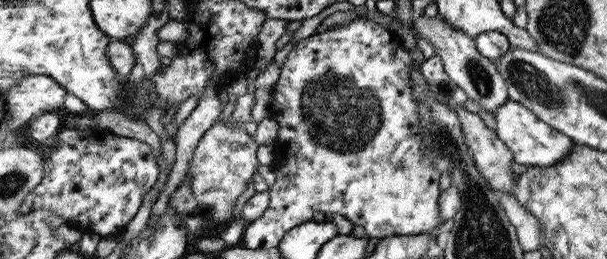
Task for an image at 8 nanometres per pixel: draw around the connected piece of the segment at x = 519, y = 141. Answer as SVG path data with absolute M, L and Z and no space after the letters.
M508 98L507 102L495 111L494 116L497 123L496 135L513 153L513 162L517 164L551 167L564 160L564 157L569 156L574 149L575 142L569 138L569 135L549 126L549 123L541 120L535 112L528 110L519 102Z

